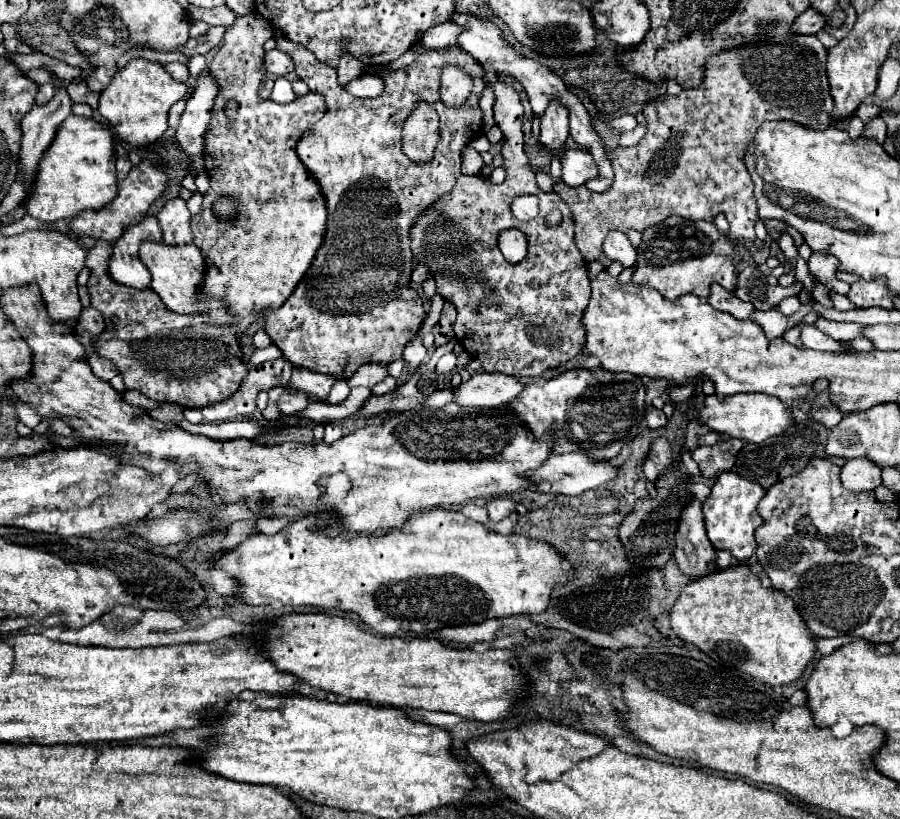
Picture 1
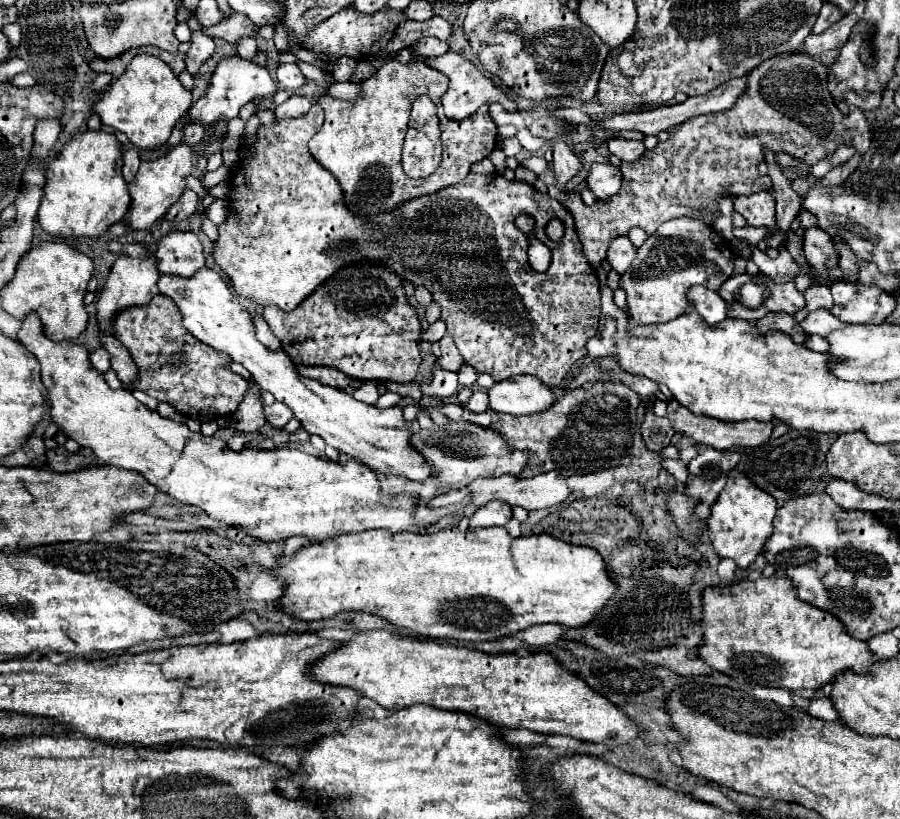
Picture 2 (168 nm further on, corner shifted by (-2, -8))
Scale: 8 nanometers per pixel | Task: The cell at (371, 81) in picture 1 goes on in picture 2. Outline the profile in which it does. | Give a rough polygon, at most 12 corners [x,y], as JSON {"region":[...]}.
{"region":[[335,82],[327,94],[339,100],[353,100],[359,94],[355,82]]}

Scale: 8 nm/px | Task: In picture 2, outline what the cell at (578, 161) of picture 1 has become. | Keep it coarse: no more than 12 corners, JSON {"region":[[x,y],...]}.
{"region":[[593,164],[587,186],[599,200],[619,192],[621,170]]}

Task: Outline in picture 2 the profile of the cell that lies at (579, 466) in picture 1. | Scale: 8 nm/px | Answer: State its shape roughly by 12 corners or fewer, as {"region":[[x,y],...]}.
{"region":[[565,476],[477,478],[439,494],[431,508],[503,500],[525,510],[551,508],[571,494]]}

